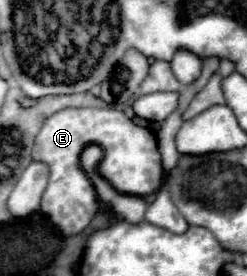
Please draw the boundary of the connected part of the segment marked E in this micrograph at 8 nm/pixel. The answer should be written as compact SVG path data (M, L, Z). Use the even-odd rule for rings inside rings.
M65 108L45 120L41 132L33 144L33 160L41 160L49 168L49 184L41 200L41 212L67 236L83 232L97 210L101 208L95 200L93 186L79 166L79 154L87 144L99 144L105 152L101 160L101 174L113 188L121 194L149 196L159 190L163 168L157 150L155 136L137 126L121 110L101 110L101 108Z

